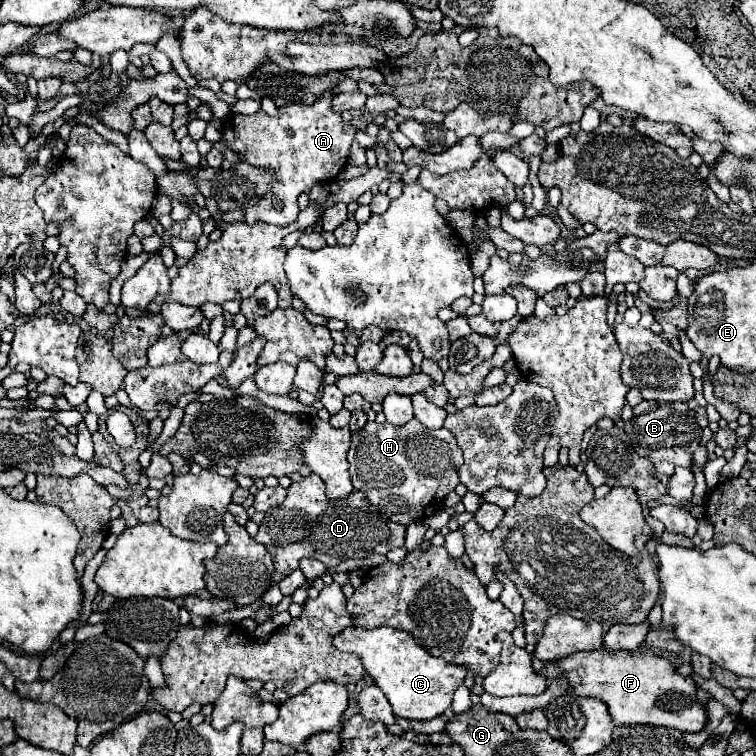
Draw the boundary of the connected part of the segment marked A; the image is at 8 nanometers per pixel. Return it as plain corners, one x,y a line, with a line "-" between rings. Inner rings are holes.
326,93
314,105
292,103
280,107
278,117
270,117
264,111
256,115
230,115
222,129
222,141
236,153
244,157
244,161
256,167
270,167
274,171
272,191
262,197
258,205
246,209
244,217
248,225
258,221
272,225
290,225
296,221
298,195
310,189
314,183
336,179
338,171
344,169
348,149
354,141
354,125
346,123
338,113
332,111
332,93

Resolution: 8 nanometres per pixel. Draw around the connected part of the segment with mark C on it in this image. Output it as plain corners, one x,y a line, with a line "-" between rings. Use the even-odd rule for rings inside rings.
350,625
334,637
334,647
360,657
368,675
384,691
388,703
394,709
394,715
404,719
426,721
442,715
452,703
454,689
462,685
466,675
466,667
432,657
428,651
416,645
416,641
406,631
392,627
364,629

